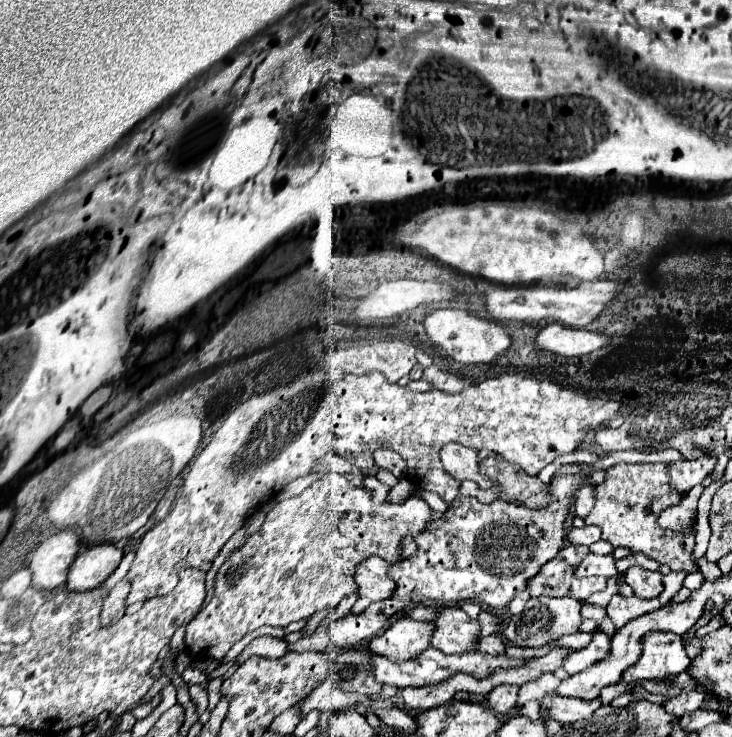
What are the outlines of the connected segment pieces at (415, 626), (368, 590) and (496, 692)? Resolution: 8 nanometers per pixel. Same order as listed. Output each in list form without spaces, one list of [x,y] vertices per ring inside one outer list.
[[[398,618],[384,634],[372,638],[366,648],[374,656],[384,656],[390,662],[406,662],[430,646],[432,630],[432,622]]]
[[[378,556],[366,558],[366,562],[360,562],[356,566],[356,584],[358,584],[358,600],[352,606],[352,614],[364,612],[372,602],[378,602],[382,598],[390,598],[394,590],[394,582],[388,578],[390,562],[384,562]]]
[[[512,684],[498,686],[488,694],[488,706],[500,716],[506,716],[516,706],[516,702],[518,702],[518,686]]]

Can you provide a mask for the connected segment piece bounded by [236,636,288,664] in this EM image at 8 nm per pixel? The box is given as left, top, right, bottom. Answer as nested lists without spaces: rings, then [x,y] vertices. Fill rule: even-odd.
[[[260,636],[254,638],[244,650],[242,654],[236,658],[238,664],[244,664],[250,656],[266,656],[266,658],[282,658],[288,652],[288,642],[286,640],[278,640],[272,636]]]

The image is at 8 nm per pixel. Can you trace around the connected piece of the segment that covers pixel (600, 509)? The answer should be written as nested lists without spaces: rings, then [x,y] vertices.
[[[620,462],[606,472],[606,480],[596,486],[596,506],[586,516],[586,524],[596,524],[602,528],[602,540],[610,542],[614,548],[624,546],[632,552],[644,552],[646,556],[668,564],[674,572],[696,572],[698,564],[692,558],[694,534],[684,536],[656,526],[656,518],[668,506],[678,504],[682,494],[674,492],[668,484],[666,464],[626,464]]]

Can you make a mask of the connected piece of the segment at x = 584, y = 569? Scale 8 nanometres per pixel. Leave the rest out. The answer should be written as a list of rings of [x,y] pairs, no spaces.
[[[588,552],[584,562],[580,566],[576,566],[574,574],[576,574],[576,578],[588,578],[588,576],[606,576],[606,578],[610,578],[610,576],[618,574],[618,570],[614,566],[612,556],[596,556],[596,554]]]

